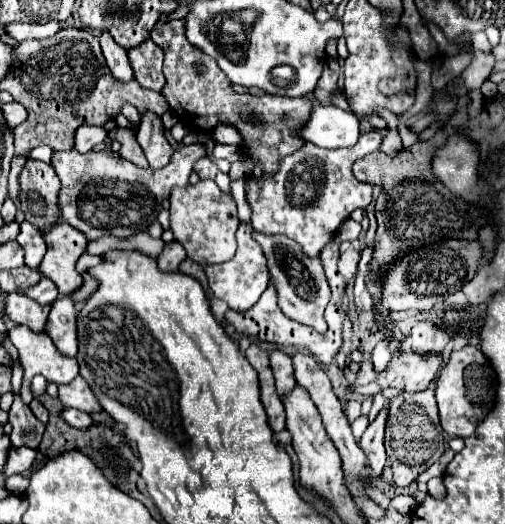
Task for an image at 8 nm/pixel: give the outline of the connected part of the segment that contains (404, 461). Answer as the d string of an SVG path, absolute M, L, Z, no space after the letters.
M435 387L419 393L403 391L389 401L387 429L385 429L385 451L389 465L393 469L395 483L399 487L409 487L425 469L429 469L445 451L445 433L439 425Z

